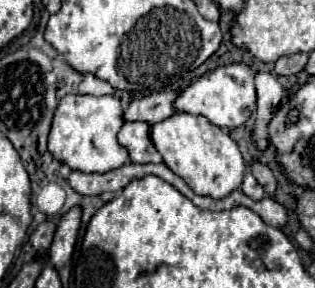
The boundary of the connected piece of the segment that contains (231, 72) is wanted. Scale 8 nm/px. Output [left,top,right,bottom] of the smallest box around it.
[175,64,257,128]

